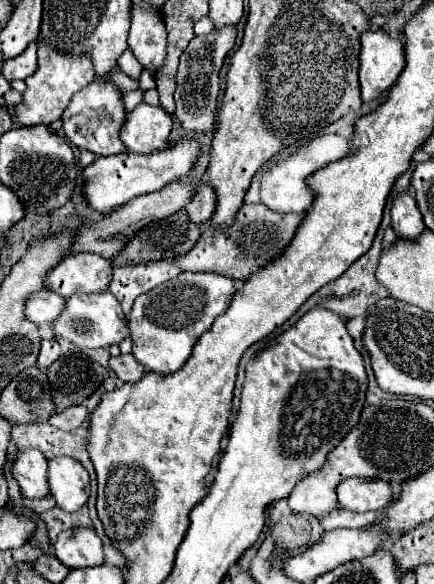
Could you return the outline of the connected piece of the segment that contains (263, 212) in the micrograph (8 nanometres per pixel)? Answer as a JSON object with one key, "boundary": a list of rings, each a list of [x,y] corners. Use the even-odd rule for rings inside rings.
{"boundary":[[[245,204],[235,216],[233,226],[215,228],[209,226],[193,250],[177,258],[177,264],[183,270],[191,272],[215,272],[229,276],[233,280],[247,280],[251,272],[267,266],[271,260],[283,254],[285,246],[291,242],[297,226],[301,224],[303,214],[281,214],[269,210],[265,204]]]}

